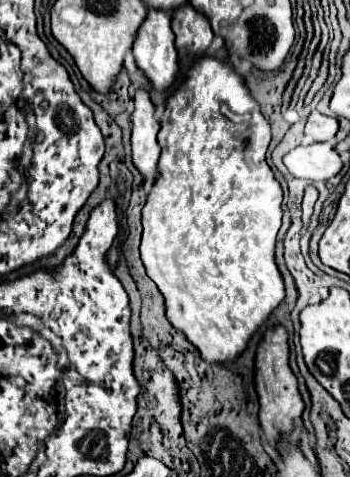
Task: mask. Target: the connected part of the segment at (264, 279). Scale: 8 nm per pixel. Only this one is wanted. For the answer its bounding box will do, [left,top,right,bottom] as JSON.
[142,56,284,364]

